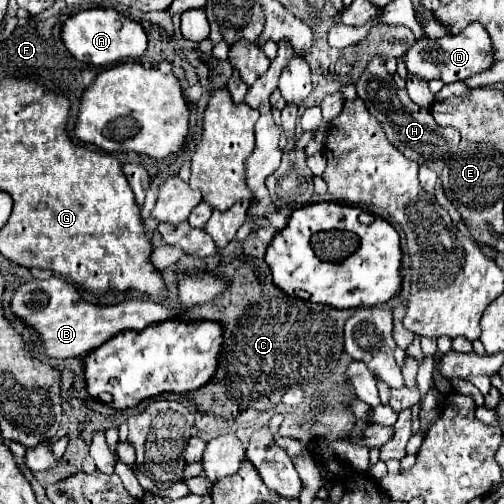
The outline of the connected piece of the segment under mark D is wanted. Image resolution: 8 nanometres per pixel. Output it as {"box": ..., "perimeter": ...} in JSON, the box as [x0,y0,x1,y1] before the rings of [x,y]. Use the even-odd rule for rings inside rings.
{"box":[407,24,495,84],"perimeter":[[[469,24],[461,34],[447,34],[439,40],[417,40],[407,50],[407,70],[423,80],[439,78],[445,84],[455,80],[467,80],[475,74],[489,70],[495,64],[495,50],[491,46],[491,36],[481,24]]]}

